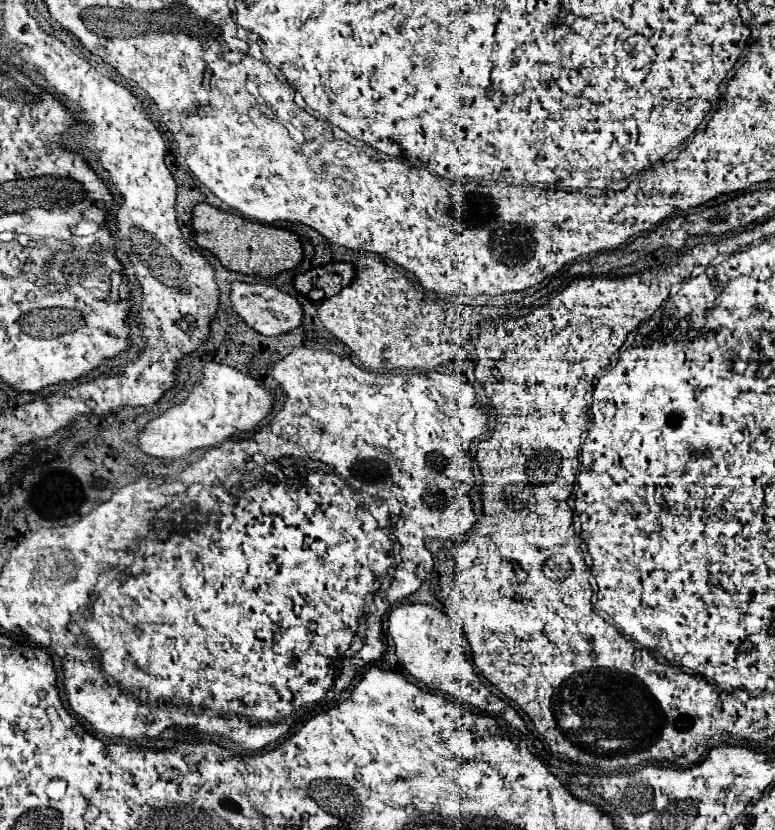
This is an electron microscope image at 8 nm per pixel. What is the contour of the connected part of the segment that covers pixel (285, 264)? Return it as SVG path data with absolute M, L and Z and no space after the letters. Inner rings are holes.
M200 202L192 208L190 226L192 226L194 242L200 248L210 250L222 262L224 268L234 270L234 272L274 276L274 274L280 274L284 270L298 266L298 262L302 260L302 246L294 232L286 228L252 222L238 214L222 212L206 202Z

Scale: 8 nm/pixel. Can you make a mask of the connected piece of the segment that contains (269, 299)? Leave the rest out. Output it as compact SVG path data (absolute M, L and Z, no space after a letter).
M232 282L230 290L230 304L232 310L256 332L266 336L278 336L282 332L290 332L300 326L302 322L302 306L298 300L286 292L280 292L274 286L266 284L248 284L248 282Z

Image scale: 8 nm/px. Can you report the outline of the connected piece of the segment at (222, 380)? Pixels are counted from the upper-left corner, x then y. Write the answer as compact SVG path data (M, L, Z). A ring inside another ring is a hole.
M204 362L202 380L194 384L186 402L168 408L162 416L150 420L134 434L138 450L154 458L180 458L196 448L210 448L222 444L236 432L254 428L272 408L272 392L262 382L244 376L236 368L216 362Z

